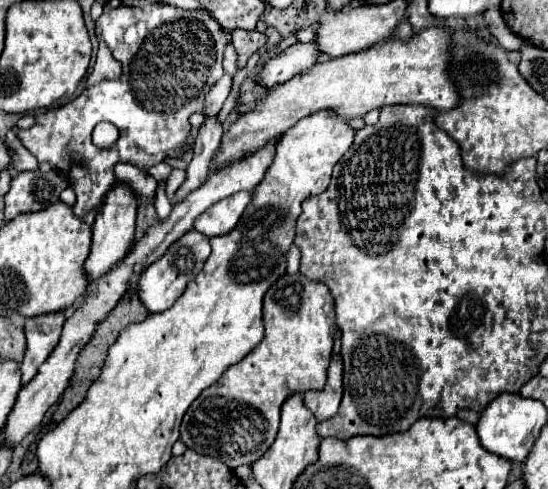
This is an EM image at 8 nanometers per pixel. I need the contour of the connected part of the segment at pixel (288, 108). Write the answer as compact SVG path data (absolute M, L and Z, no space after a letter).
M428 28L412 36L410 42L392 38L388 42L380 42L380 46L372 46L368 52L320 60L316 66L296 74L292 80L278 84L262 102L254 106L254 110L242 114L228 128L218 154L220 166L244 158L268 140L284 134L300 118L306 118L322 108L332 108L348 120L392 104L420 104L434 110L450 110L456 106L458 94L446 74L448 44L448 30Z

